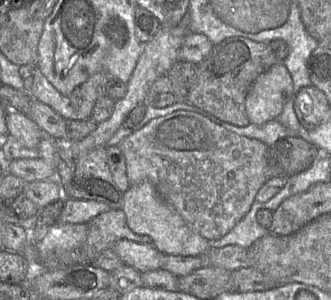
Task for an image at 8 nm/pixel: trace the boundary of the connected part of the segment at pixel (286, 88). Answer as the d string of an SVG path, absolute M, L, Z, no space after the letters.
M282 62L260 74L252 83L245 100L250 123L262 125L275 120L282 113L292 92L293 81Z

